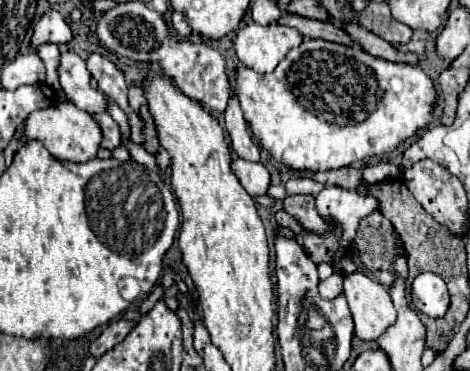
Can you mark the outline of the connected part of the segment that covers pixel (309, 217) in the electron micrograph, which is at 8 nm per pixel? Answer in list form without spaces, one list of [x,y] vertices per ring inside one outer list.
[[[293,194],[283,200],[283,208],[299,220],[299,224],[313,232],[327,230],[327,224],[315,210],[315,198],[311,194]]]

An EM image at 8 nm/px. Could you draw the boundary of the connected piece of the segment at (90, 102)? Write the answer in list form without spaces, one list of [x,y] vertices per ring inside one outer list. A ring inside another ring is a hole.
[[[75,52],[61,54],[59,60],[59,84],[63,92],[69,96],[69,100],[85,112],[103,112],[105,110],[105,98],[101,90],[93,90],[89,86],[91,74],[85,66],[85,60],[81,60]]]

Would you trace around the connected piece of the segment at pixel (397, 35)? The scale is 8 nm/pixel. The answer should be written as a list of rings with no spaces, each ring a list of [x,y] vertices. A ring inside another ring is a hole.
[[[371,2],[361,14],[359,14],[359,26],[365,30],[381,36],[383,40],[391,44],[407,44],[411,40],[411,28],[395,22],[391,18],[389,6],[385,2]]]

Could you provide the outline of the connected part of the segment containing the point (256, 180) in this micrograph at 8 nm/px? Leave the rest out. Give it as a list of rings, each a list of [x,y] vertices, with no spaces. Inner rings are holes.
[[[243,158],[231,160],[231,170],[237,176],[239,184],[251,196],[263,196],[269,188],[269,172],[259,162],[247,162]]]

